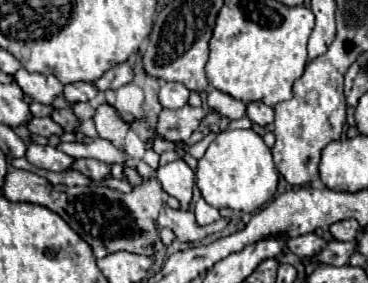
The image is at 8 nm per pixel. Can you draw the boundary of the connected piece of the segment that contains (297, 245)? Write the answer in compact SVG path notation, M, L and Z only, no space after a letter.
M302 234L288 240L288 248L300 258L312 258L326 246L326 240L316 234Z

